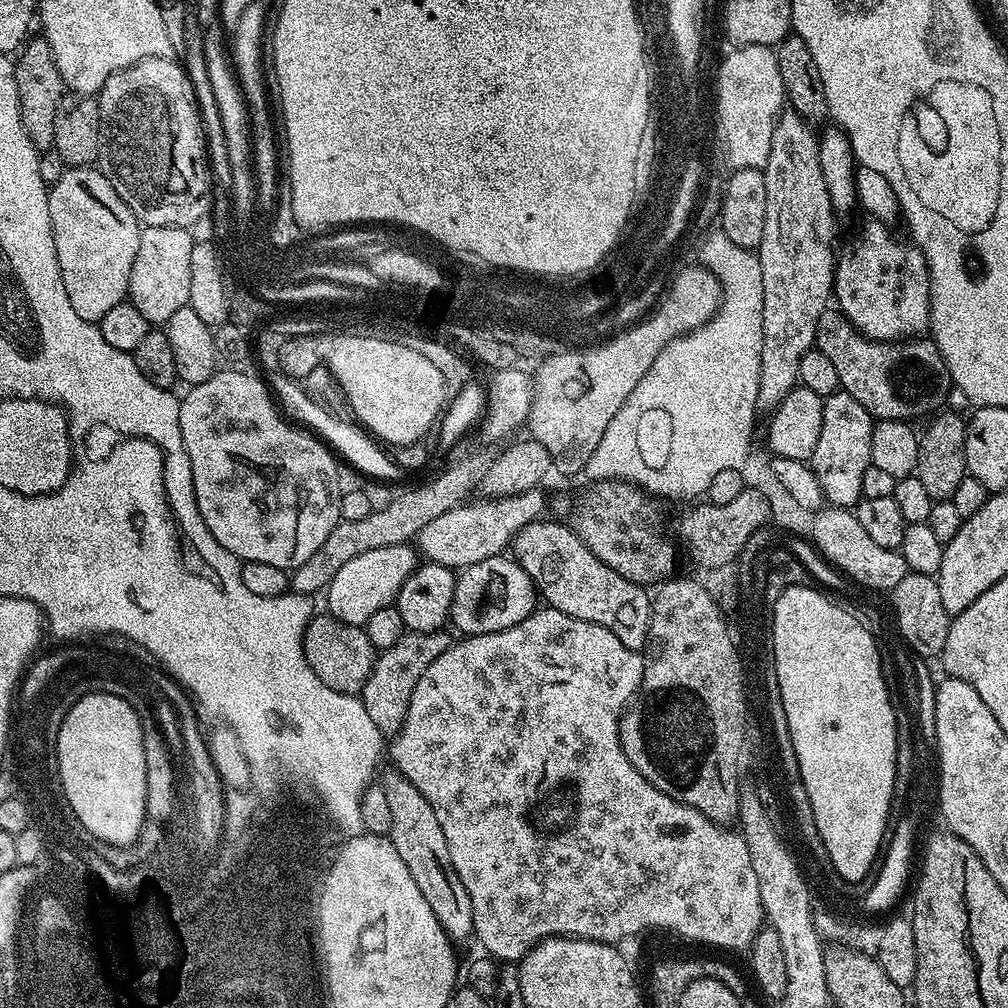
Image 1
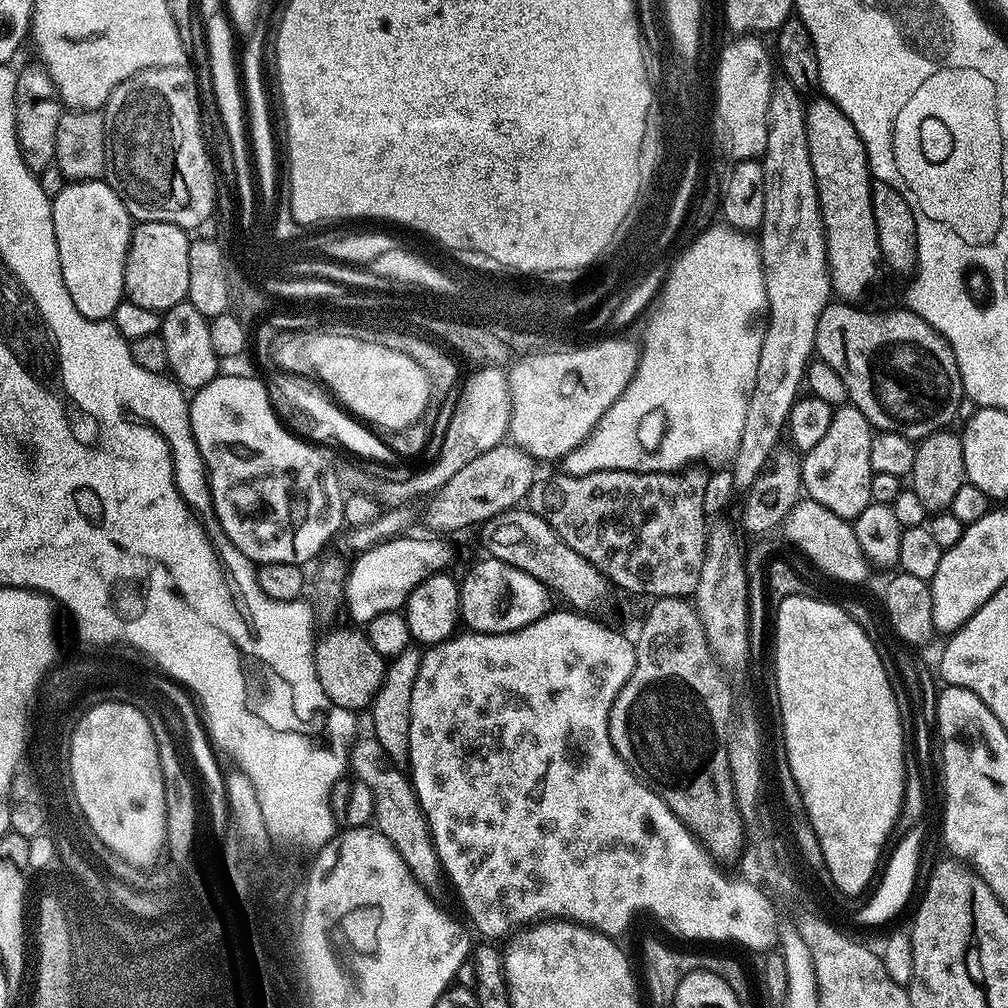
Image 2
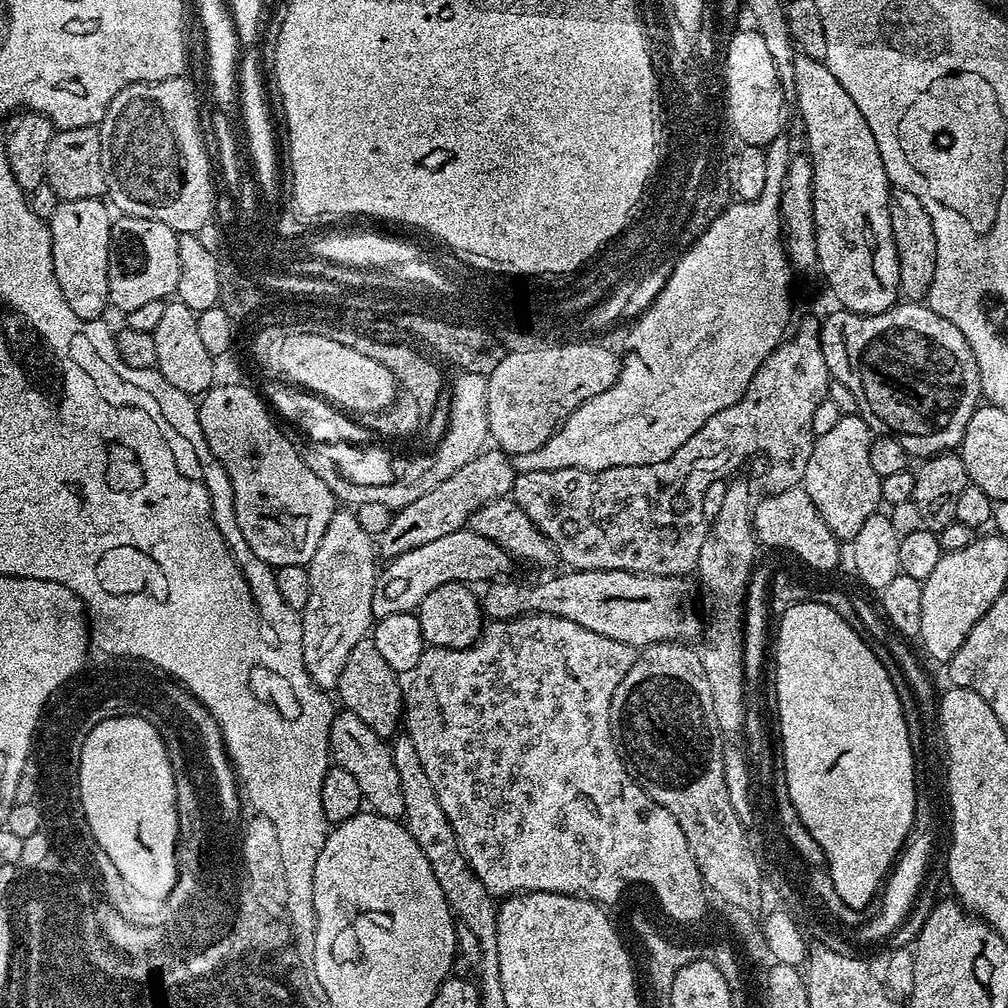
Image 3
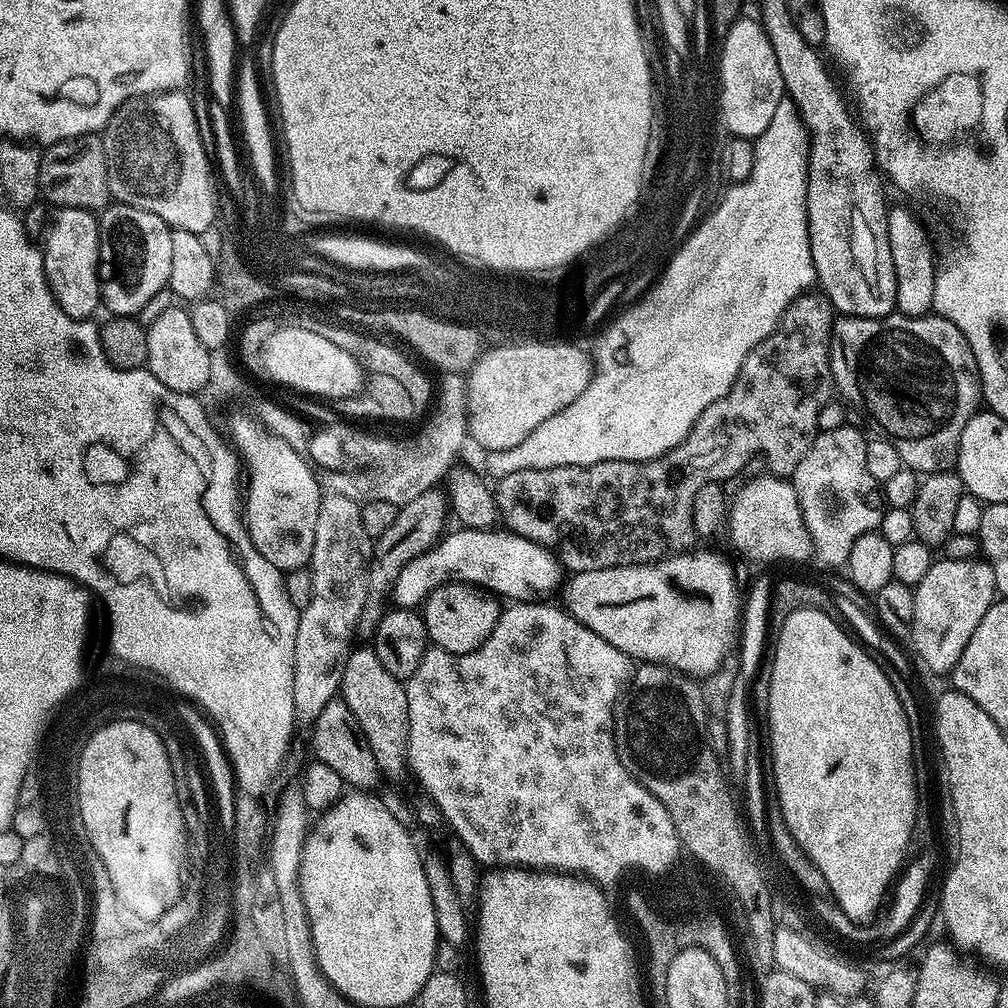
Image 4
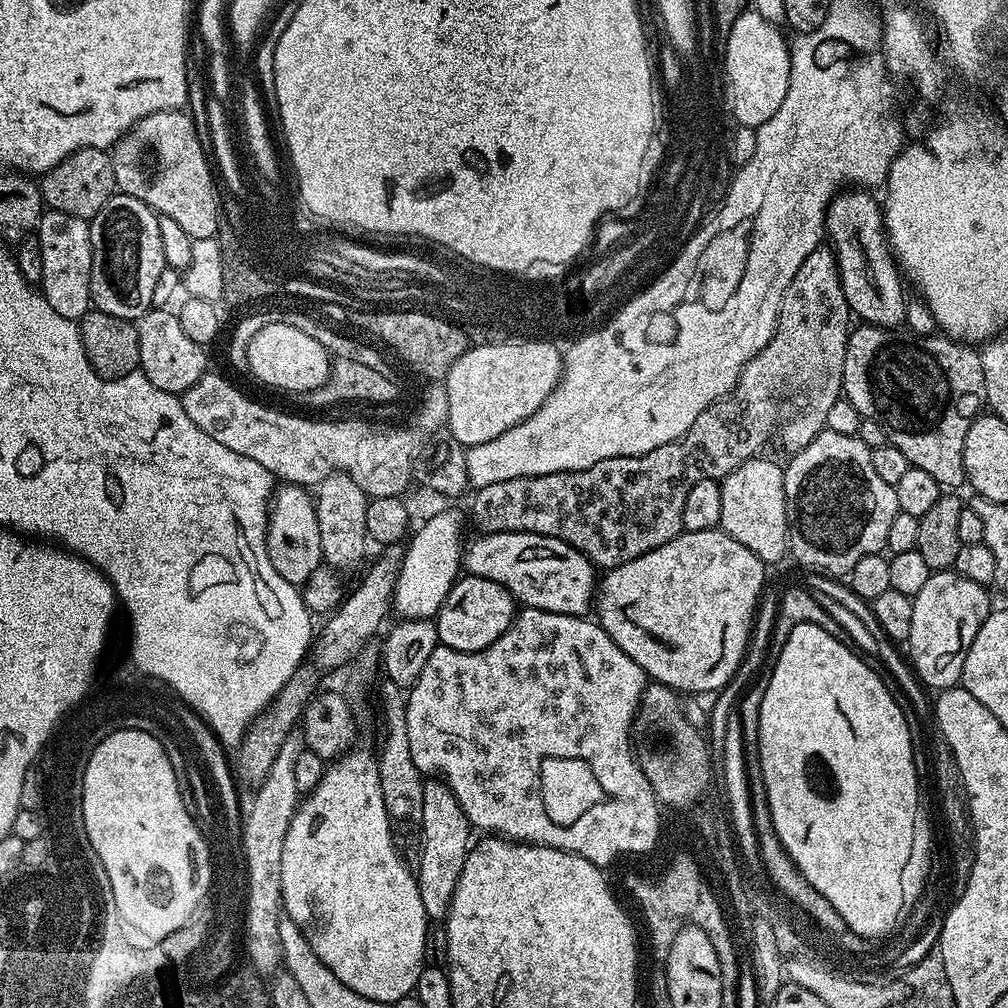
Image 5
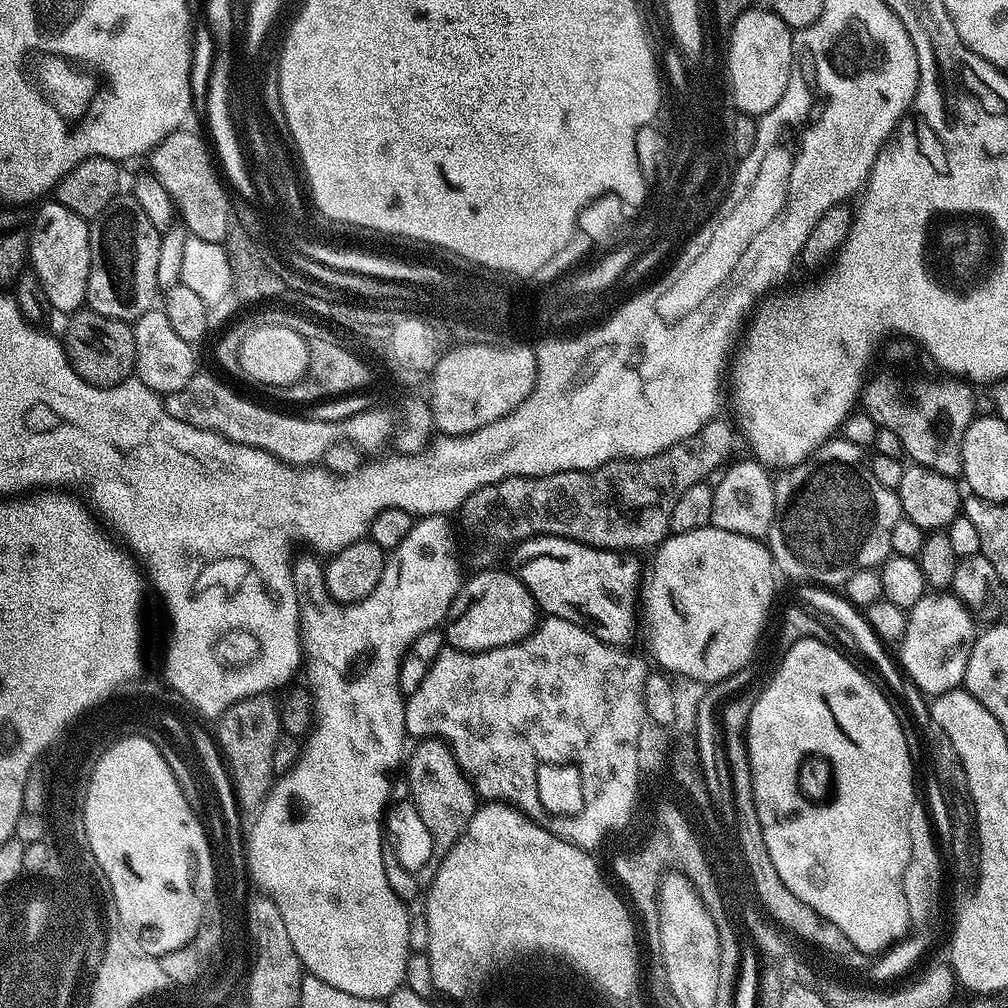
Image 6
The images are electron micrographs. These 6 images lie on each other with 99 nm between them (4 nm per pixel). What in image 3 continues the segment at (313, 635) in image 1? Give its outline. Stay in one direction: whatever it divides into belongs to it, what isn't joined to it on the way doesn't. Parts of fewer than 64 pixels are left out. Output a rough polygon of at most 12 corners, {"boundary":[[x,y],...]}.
{"boundary":[[371,637],[350,652],[335,691],[383,739],[403,717],[399,675]]}

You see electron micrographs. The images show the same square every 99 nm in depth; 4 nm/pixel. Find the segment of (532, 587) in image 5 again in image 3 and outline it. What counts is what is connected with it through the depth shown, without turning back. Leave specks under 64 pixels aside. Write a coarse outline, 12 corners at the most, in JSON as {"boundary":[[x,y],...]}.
{"boundary":[[469,530],[379,569],[372,615],[416,612],[443,584],[495,581],[502,546]]}

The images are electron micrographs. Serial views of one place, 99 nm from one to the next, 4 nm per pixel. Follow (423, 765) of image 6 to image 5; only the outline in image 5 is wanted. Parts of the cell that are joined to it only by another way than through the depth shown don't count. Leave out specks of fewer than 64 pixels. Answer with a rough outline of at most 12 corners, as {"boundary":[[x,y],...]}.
{"boundary":[[425,779],[418,883],[429,921],[443,921],[470,847],[443,779]]}

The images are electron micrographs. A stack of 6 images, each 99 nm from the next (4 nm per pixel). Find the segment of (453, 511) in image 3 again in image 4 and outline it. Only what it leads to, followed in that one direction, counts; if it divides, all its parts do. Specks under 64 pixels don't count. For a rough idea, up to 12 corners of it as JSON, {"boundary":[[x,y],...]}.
{"boundary":[[440,490],[400,506],[372,545],[358,625],[375,633],[398,574],[445,531]]}

